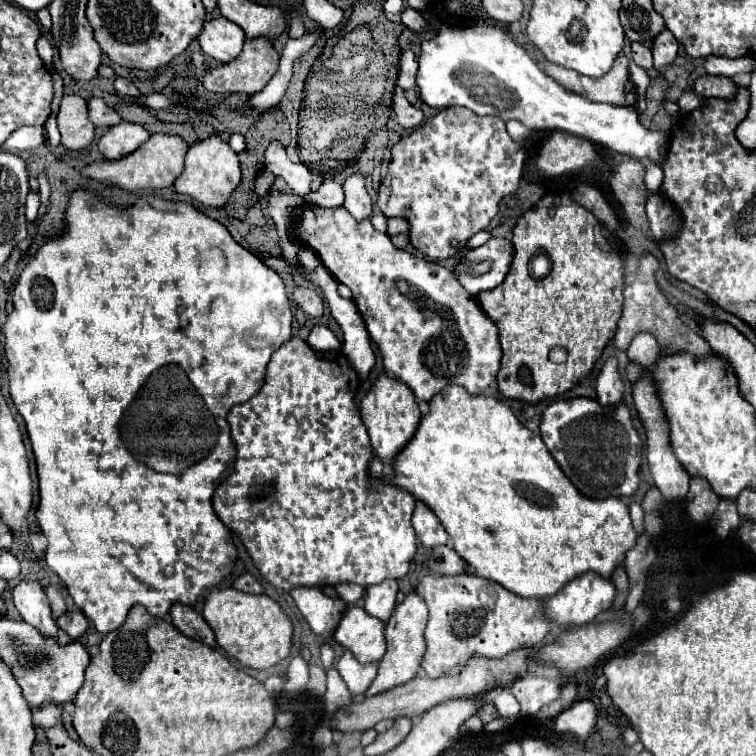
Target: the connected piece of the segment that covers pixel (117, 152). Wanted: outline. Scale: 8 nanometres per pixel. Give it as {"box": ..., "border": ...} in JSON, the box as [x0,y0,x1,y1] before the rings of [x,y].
{"box":[99,122,151,160],"border":[[[121,122],[115,128],[107,128],[105,134],[99,138],[99,152],[107,160],[117,160],[121,156],[131,154],[133,150],[139,148],[151,134],[141,126],[141,124],[131,124],[131,122]]]}

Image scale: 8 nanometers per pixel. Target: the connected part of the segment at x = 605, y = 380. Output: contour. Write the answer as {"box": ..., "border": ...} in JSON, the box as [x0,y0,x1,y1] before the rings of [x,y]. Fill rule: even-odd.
{"box":[597,358,623,406],"border":[[[609,358],[597,378],[597,402],[601,406],[617,406],[623,402],[623,382],[617,372],[617,360]]]}

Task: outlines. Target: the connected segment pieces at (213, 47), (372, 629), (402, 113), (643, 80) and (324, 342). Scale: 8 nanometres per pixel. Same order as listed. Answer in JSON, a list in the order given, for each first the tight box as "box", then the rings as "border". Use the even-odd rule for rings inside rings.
[{"box":[197,16,245,64],"border":[[[217,16],[203,22],[203,30],[197,40],[207,56],[225,64],[239,56],[245,42],[245,32],[231,20]]]},{"box":[333,606,385,664],"border":[[[361,606],[345,608],[333,640],[351,650],[363,664],[379,662],[385,654],[385,626],[381,620],[361,610]]]},{"box":[393,88,423,130],"border":[[[395,88],[395,94],[393,94],[393,110],[395,110],[395,114],[397,114],[397,122],[399,122],[405,130],[417,128],[417,126],[421,124],[421,120],[423,120],[423,112],[417,110],[417,108],[413,108],[413,106],[407,102],[407,98],[405,98],[405,94],[403,94],[401,88]]]},{"box":[627,62,651,112],"border":[[[629,62],[629,70],[627,72],[629,72],[629,80],[635,84],[635,90],[637,90],[637,104],[635,104],[635,108],[637,108],[637,112],[643,112],[645,110],[645,92],[649,88],[651,78],[649,78],[647,70],[643,70],[635,62]]]},{"box":[307,326,339,352],"border":[[[313,326],[309,338],[307,338],[307,344],[313,348],[313,350],[321,350],[321,352],[329,352],[329,350],[339,350],[339,340],[335,338],[335,334],[327,328],[327,326]]]}]

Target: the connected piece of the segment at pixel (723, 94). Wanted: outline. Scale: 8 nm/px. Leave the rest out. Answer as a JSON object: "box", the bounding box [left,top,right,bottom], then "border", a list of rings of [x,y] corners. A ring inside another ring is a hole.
{"box":[693,76,737,100],"border":[[[701,76],[697,78],[693,90],[707,98],[733,100],[737,84],[733,82],[733,78],[727,78],[727,76]]]}

